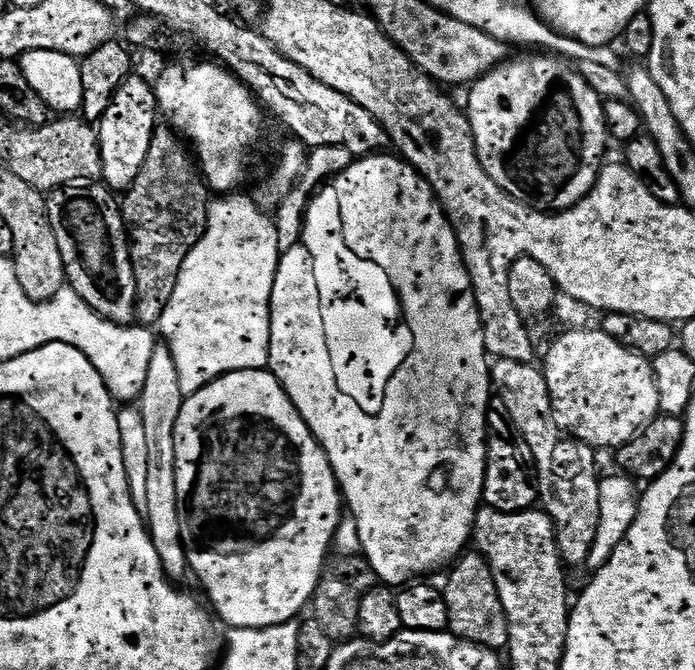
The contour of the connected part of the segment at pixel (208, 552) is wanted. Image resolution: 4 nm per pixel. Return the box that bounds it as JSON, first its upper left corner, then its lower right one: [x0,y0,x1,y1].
[174,370,342,628]

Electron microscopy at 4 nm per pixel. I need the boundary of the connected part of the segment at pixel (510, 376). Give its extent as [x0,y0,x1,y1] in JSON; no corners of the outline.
[490,359,601,565]

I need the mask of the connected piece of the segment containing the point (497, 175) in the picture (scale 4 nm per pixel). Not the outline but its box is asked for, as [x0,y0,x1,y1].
[466,54,610,212]

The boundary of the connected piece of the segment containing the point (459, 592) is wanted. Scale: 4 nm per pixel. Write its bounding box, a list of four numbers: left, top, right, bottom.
[442,550,508,650]

